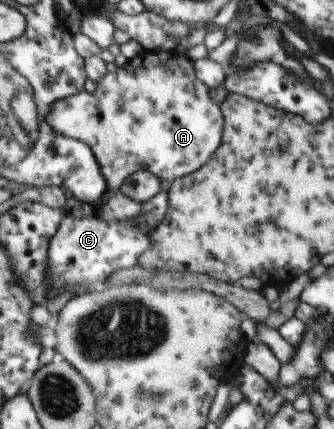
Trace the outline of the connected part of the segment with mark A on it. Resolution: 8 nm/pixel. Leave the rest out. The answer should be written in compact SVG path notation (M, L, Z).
M177 50L145 52L138 55L135 61L131 61L131 63L135 65L134 69L127 64L115 72L105 74L105 77L102 77L96 83L97 89L93 93L87 89L83 89L79 94L72 95L71 98L64 98L61 99L61 101L57 101L55 105L52 106L52 111L47 117L48 122L54 127L55 131L59 131L62 136L81 140L89 144L89 147L93 148L102 170L104 171L108 189L112 192L119 191L133 174L141 170L149 170L155 175L158 175L163 181L175 182L176 179L184 178L186 175L200 170L212 158L212 155L219 149L224 137L225 116L221 109L221 105L215 105L215 103L213 103L213 99L211 99L211 95L209 95L210 88L197 77L195 64L190 61L186 53L181 53Z

